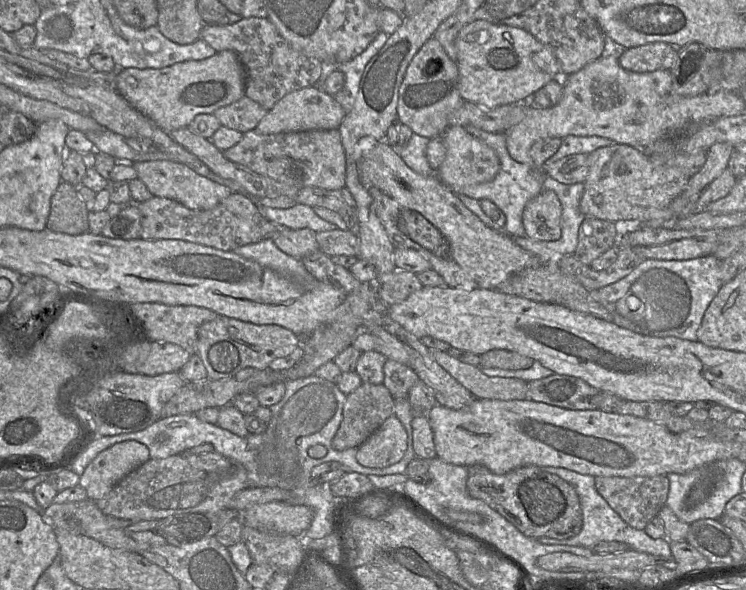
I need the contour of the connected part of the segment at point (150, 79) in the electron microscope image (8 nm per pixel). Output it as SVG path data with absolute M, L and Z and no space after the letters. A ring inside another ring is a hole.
M222 50L220 52L216 52L209 58L203 60L188 60L184 62L175 63L171 66L167 66L164 68L146 68L146 69L138 69L138 68L125 68L120 69L117 68L114 72L114 89L117 93L119 93L134 109L139 111L141 114L149 118L155 125L159 128L163 129L166 132L170 132L180 128L187 128L189 124L192 122L194 117L198 114L214 114L214 112L224 106L228 106L236 101L238 101L241 97L245 95L245 79L246 79L246 70L244 65L242 64L238 54L232 50Z

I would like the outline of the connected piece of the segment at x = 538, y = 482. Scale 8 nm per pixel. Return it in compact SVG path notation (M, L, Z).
M483 465L469 466L467 492L483 500L530 538L569 539L582 530L583 513L575 488L538 466L522 466L502 475L492 473Z

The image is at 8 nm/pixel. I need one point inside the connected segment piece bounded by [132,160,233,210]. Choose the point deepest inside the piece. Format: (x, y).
(163, 178)

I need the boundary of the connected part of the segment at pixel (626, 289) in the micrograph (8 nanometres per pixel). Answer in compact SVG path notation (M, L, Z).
M714 255L689 260L645 259L624 278L590 293L594 300L609 311L612 322L620 327L649 336L672 336L697 341L697 331L704 313L722 286L721 264L722 261Z

